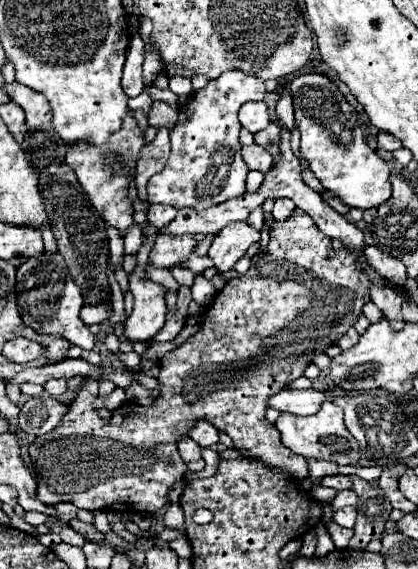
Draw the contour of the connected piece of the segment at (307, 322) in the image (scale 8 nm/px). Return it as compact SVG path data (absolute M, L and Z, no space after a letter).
M293 209L289 219L273 223L269 243L263 251L253 255L249 271L241 277L229 279L223 291L215 295L203 311L203 325L199 331L183 345L163 355L157 377L161 393L153 405L143 407L127 401L115 409L109 419L103 419L97 409L93 409L99 389L97 379L83 381L61 423L51 433L37 437L29 447L37 473L37 499L51 507L61 501L69 501L79 509L153 515L157 509L167 505L167 491L171 485L185 477L187 465L179 457L177 441L201 419L207 419L219 431L225 431L233 439L235 447L247 457L259 459L269 469L285 471L297 481L307 479L307 459L285 449L277 427L265 419L265 411L269 407L267 401L271 395L287 389L293 379L301 377L315 355L325 353L329 345L335 345L341 335L347 333L361 315L361 307L369 301L369 283L377 277L381 275L375 269L369 273L357 271L349 249L333 251L331 239L317 229L313 219L305 215L303 209Z

